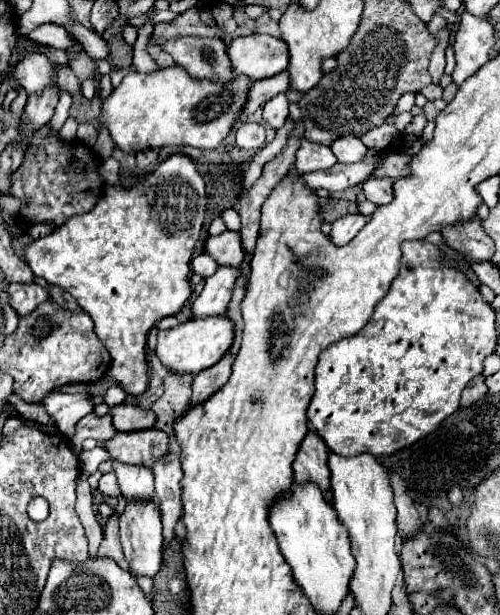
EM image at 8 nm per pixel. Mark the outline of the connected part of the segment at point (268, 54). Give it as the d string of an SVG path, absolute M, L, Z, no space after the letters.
M251 34L233 38L227 48L235 74L245 74L251 80L275 76L289 66L287 44L281 38L267 34Z

